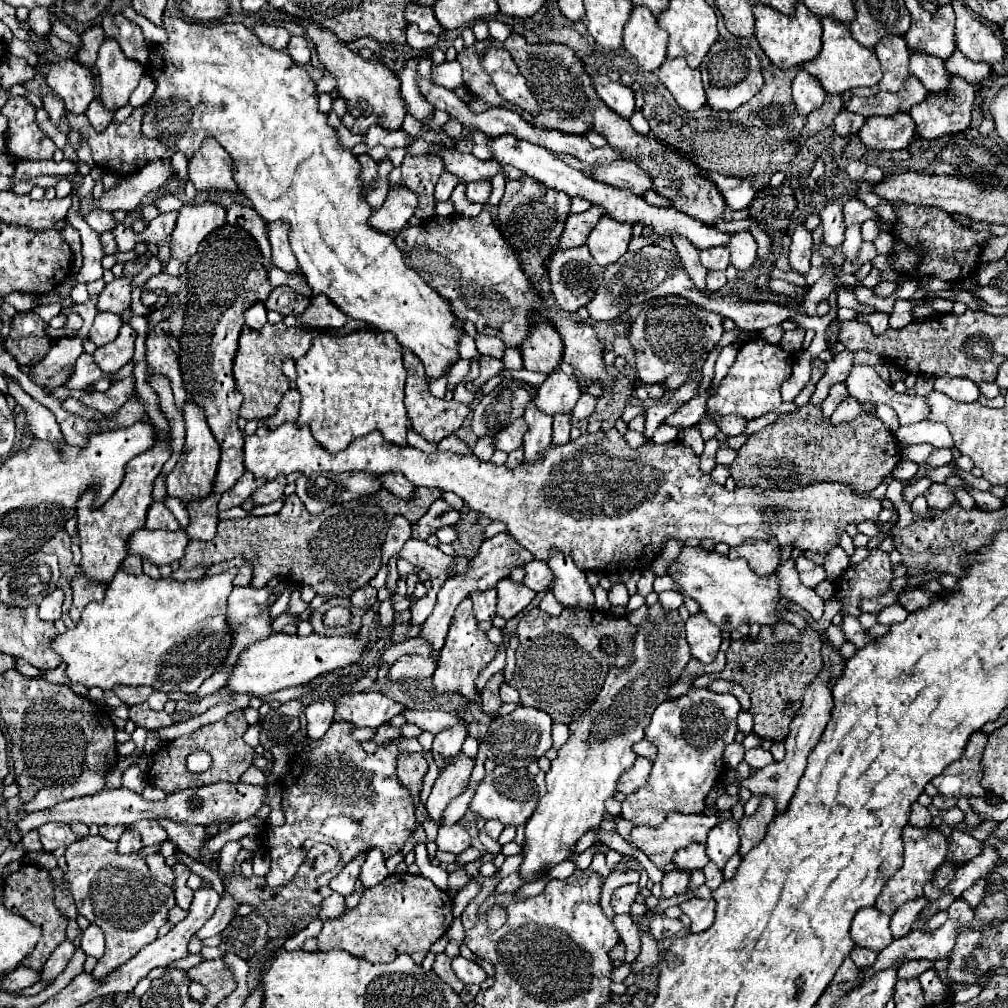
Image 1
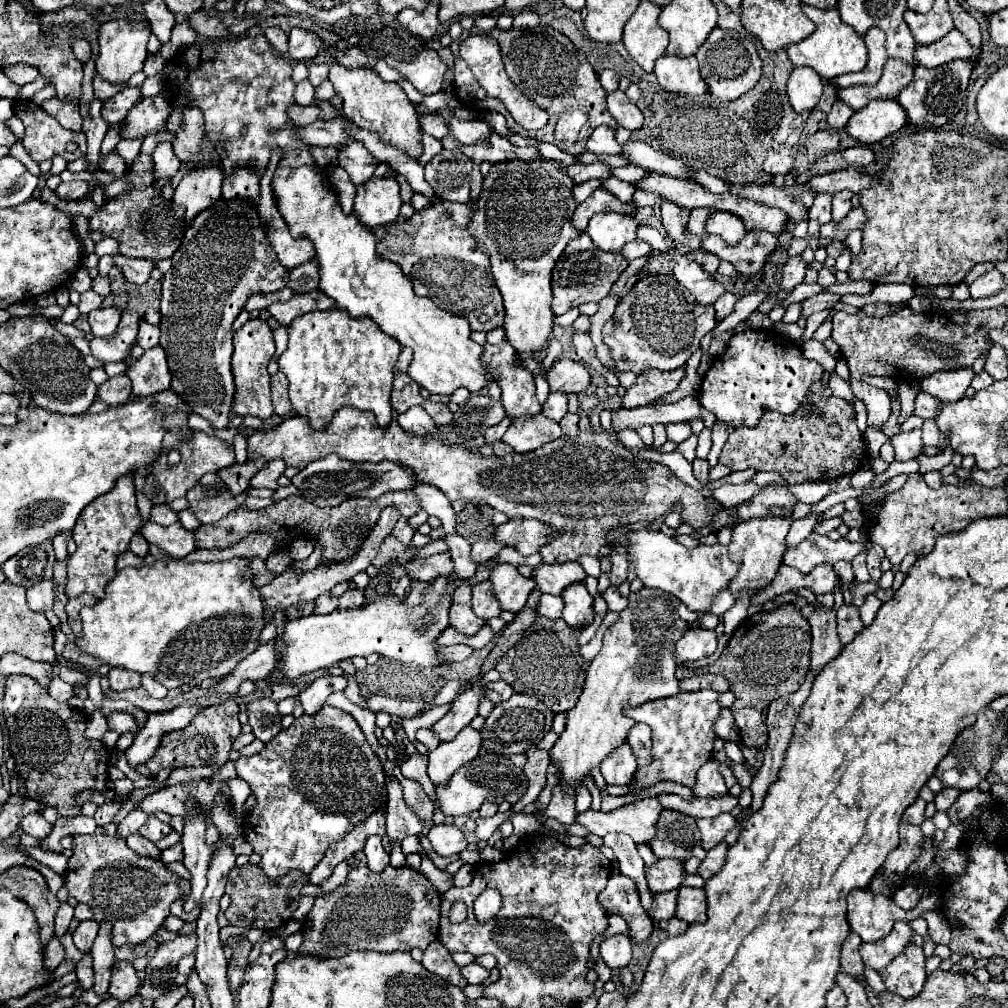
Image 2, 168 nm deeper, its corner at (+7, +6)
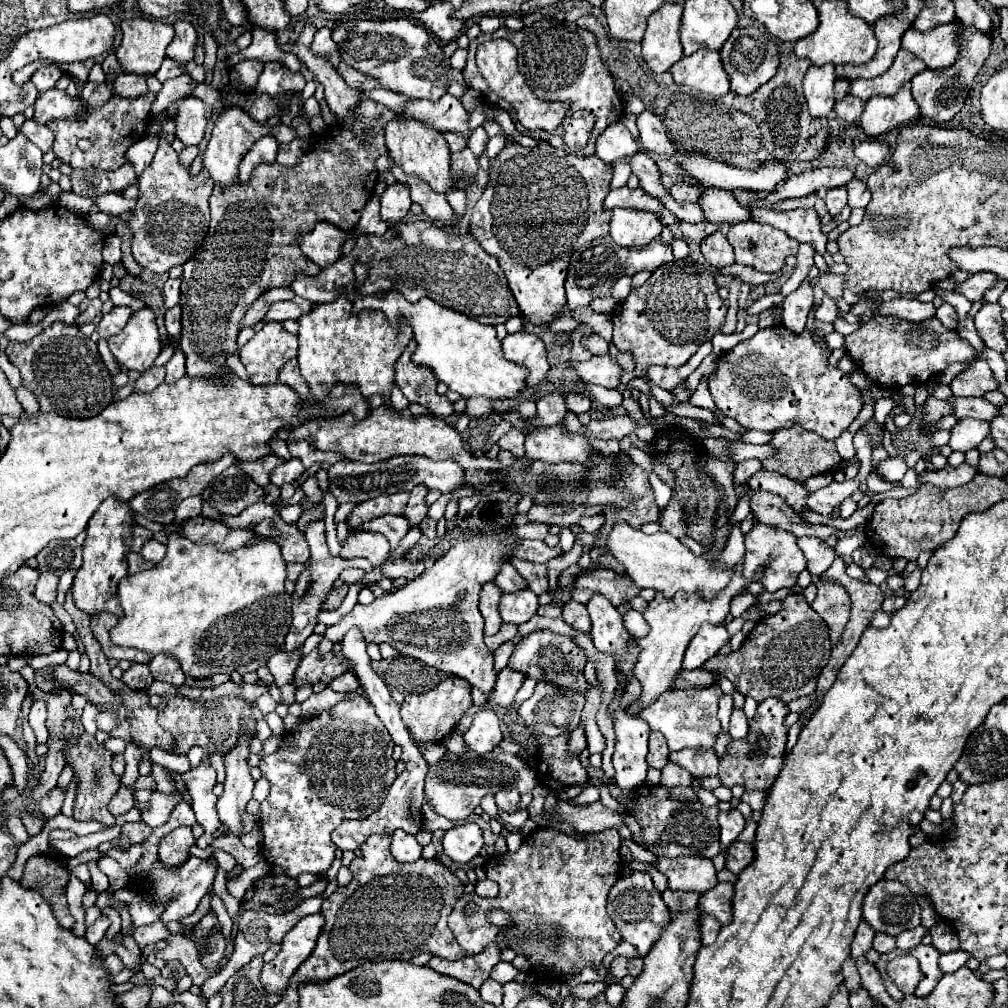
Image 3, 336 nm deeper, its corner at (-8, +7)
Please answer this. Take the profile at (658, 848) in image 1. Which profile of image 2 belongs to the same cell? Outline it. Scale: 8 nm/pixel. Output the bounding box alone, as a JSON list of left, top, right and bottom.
[576,797,660,843]

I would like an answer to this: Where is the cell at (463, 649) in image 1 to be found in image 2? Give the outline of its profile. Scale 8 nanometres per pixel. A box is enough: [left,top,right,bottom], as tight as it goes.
[450,585,484,635]

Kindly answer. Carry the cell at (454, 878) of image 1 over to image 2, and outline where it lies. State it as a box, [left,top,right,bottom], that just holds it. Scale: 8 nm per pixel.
[452,865,472,887]

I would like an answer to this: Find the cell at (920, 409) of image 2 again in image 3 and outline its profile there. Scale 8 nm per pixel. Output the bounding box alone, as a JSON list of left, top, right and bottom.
[949,396,999,422]

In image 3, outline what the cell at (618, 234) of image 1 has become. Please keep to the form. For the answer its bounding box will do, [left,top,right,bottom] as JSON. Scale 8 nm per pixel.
[611,208,663,246]

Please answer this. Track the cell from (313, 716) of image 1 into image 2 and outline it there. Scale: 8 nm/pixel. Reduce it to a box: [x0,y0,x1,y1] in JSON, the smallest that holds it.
[298,675,346,717]

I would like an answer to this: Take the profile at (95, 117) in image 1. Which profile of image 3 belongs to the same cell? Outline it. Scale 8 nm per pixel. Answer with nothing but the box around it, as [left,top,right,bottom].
[151,74,197,116]

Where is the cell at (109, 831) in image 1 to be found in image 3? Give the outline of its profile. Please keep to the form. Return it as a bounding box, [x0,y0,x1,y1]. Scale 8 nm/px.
[109,786,135,816]

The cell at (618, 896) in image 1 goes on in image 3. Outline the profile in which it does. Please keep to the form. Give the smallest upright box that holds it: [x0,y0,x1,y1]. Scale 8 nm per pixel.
[609,872,671,956]

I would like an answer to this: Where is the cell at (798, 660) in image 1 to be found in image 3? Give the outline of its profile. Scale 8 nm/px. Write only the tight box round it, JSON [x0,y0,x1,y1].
[703,594,829,702]

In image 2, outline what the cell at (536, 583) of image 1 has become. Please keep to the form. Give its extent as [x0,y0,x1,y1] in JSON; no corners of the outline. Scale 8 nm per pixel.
[532,561,586,595]

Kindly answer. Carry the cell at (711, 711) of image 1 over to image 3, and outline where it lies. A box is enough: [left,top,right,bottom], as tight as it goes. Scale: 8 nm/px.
[641,684,721,750]

